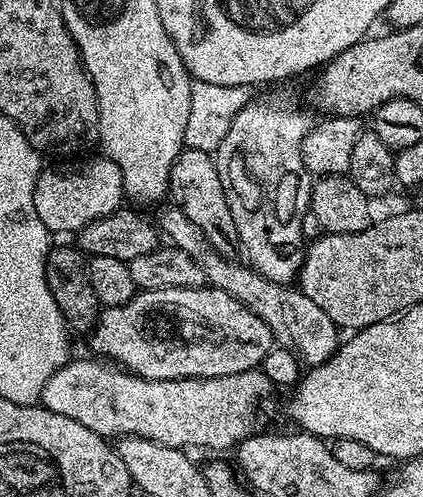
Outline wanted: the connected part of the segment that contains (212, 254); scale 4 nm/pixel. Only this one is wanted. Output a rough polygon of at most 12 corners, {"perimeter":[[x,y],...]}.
{"perimeter":[[178,206],[157,227],[290,345],[304,365],[339,351],[341,329],[298,286],[213,250]]}

